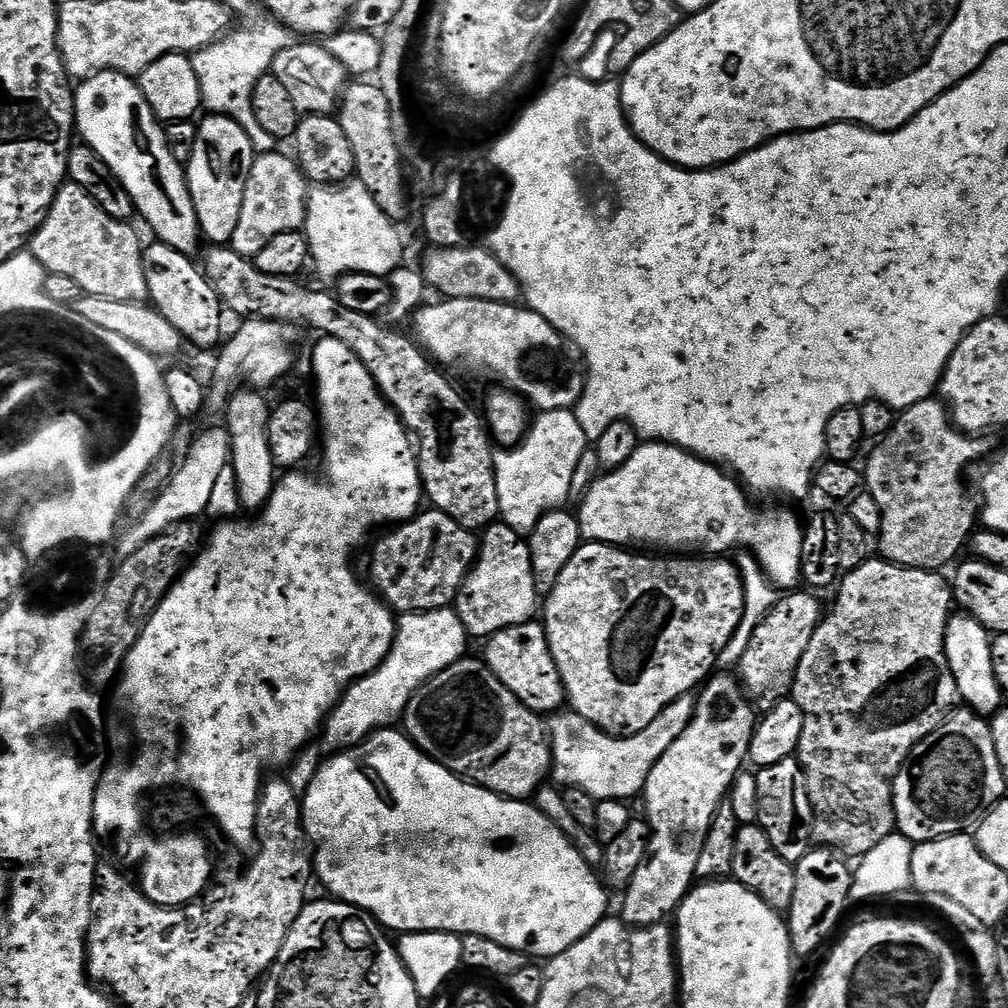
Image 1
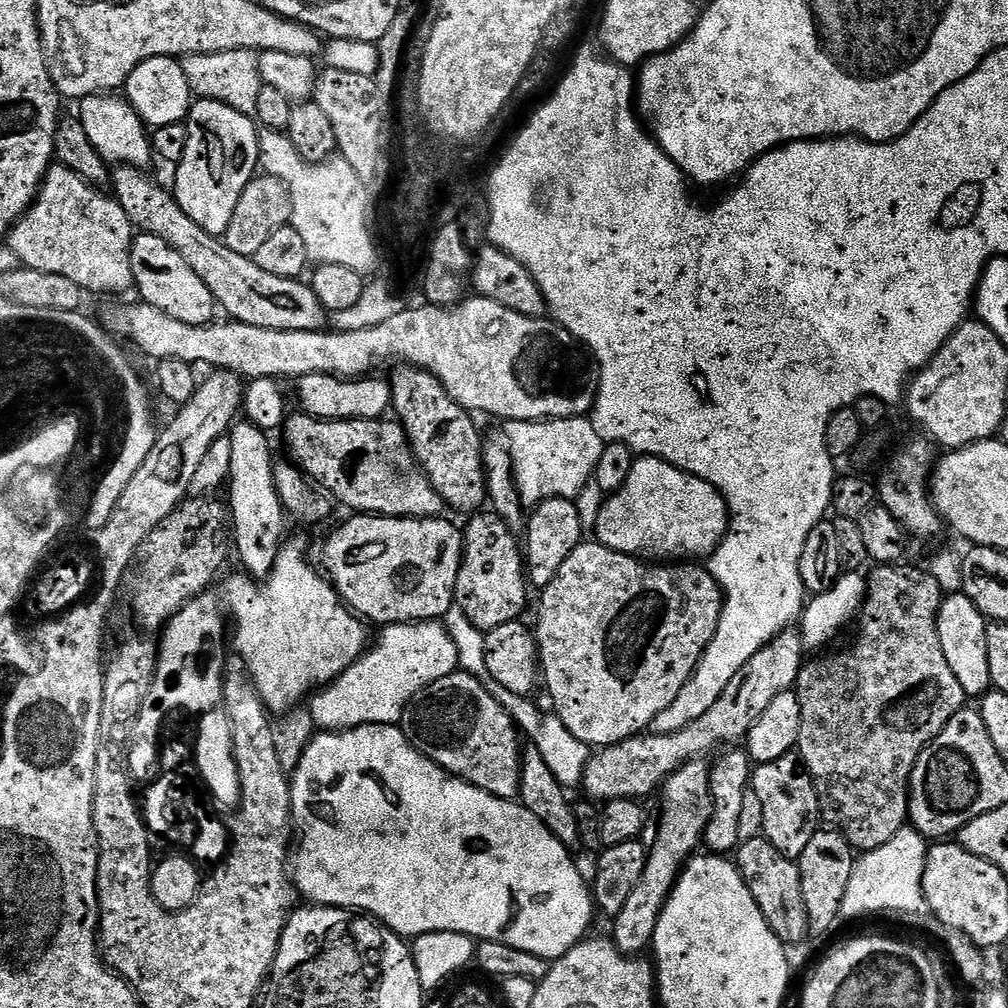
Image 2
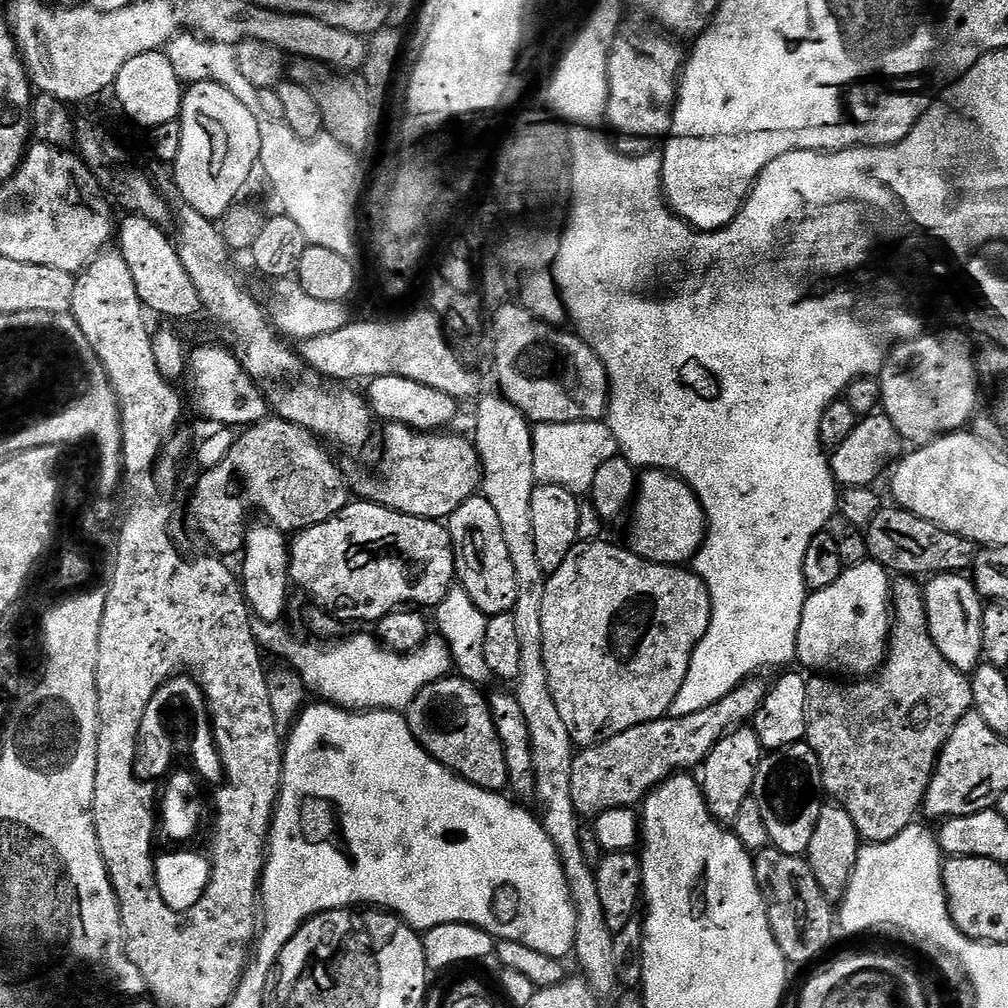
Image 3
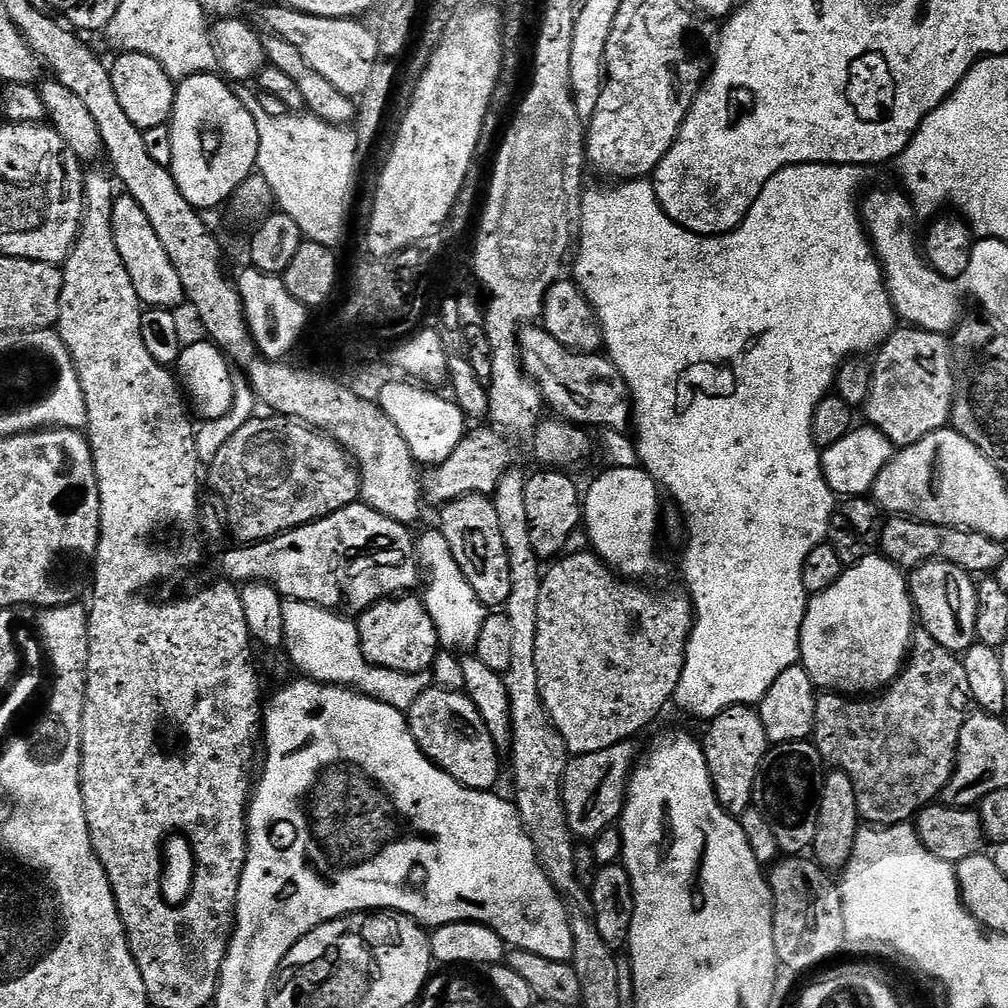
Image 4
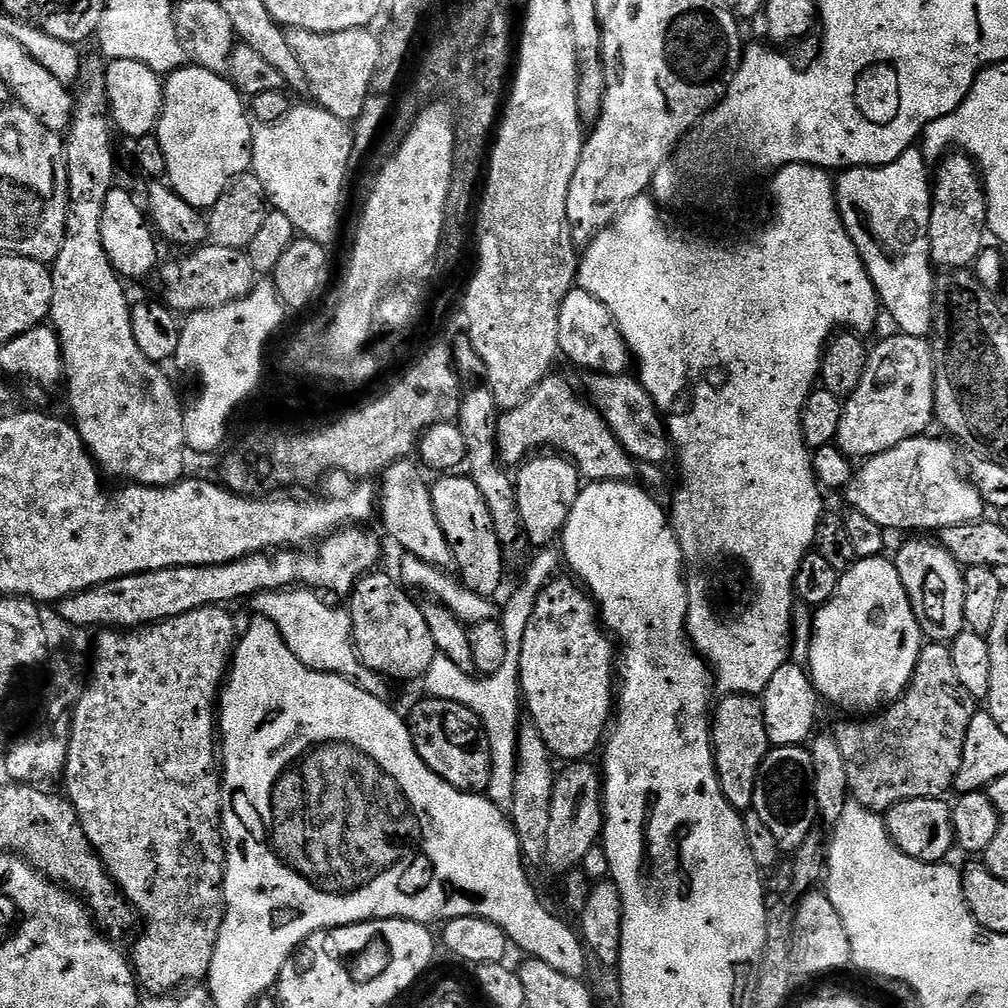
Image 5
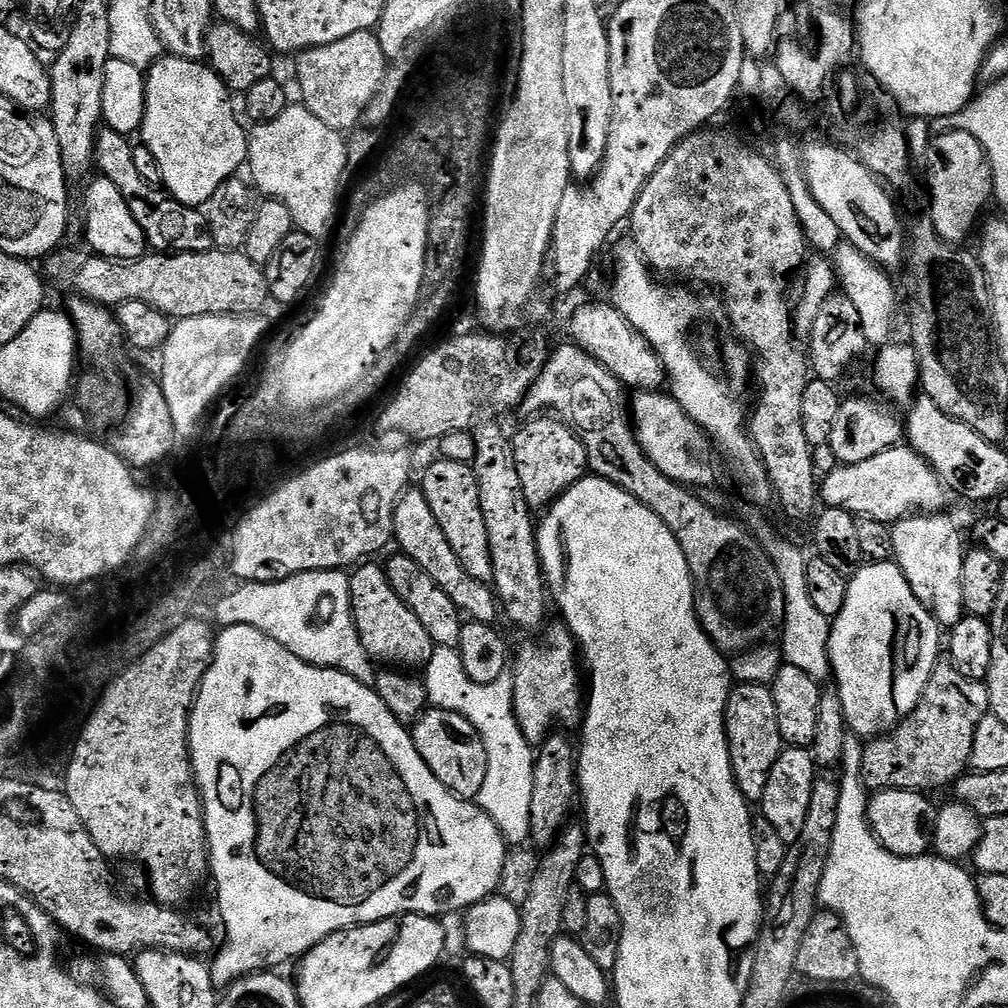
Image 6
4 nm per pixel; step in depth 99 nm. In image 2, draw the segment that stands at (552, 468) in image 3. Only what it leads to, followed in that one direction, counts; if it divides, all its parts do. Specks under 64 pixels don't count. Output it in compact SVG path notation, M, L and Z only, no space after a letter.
M571 416L561 420L510 420L503 425L502 432L507 436L512 451L514 478L520 502L528 510L550 498L576 500L579 492L595 477L598 458L602 458L605 446L604 440L598 438L598 430L594 430L591 419L583 416Z

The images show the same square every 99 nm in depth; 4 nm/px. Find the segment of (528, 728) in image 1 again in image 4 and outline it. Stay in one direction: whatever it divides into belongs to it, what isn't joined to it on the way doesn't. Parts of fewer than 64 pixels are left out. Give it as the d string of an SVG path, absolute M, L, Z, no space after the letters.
M430 686L420 695L418 702L408 708L406 715L408 729L412 731L414 742L418 742L422 754L450 774L450 778L457 780L464 788L479 792L497 787L501 753L494 738L490 738L490 730L486 730L486 722L482 722L482 714L478 714L474 702L470 702L463 691Z

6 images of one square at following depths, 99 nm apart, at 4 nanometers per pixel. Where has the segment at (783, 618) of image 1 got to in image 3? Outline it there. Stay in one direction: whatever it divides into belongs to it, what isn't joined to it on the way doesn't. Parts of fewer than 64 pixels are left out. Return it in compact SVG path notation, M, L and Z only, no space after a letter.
M760 678L745 680L733 692L726 694L726 698L722 698L706 710L698 710L698 714L669 715L662 720L630 726L630 730L614 734L614 738L604 740L600 744L581 747L572 757L570 774L570 794L577 813L584 818L594 818L611 808L632 808L639 805L652 789L670 777L685 770L699 769L710 754L710 750L714 750L714 746L722 737L751 721L756 715L758 706L762 706L768 690L769 685L763 684Z

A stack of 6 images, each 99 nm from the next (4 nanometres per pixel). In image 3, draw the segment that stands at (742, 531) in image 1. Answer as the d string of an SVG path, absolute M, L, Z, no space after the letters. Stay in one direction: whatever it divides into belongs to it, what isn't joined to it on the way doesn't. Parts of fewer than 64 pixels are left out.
M645 471L638 480L638 491L634 497L631 516L632 544L630 543L630 548L643 560L649 560L655 564L677 566L684 566L695 561L696 553L699 552L704 541L708 519L704 516L694 490L685 480L672 475L671 472Z

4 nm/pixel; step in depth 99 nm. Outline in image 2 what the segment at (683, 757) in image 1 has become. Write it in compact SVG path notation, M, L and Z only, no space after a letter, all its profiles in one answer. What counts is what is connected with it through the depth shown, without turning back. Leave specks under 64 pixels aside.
M699 759L683 764L662 785L664 813L660 816L660 829L656 832L656 841L648 848L646 870L642 878L638 878L638 886L634 886L626 906L622 906L620 913L611 921L610 939L616 948L625 952L627 956L640 956L649 951L664 903L672 895L672 887L680 873L701 847L704 831L712 817L712 795L708 781L710 768L704 763L703 759Z

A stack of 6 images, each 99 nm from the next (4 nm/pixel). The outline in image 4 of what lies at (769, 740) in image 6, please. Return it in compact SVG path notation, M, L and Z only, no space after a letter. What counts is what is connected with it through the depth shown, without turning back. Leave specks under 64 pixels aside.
M747 704L722 710L722 714L707 721L706 728L708 733L702 736L704 757L708 763L716 797L728 815L739 818L745 810L753 807L754 782L760 773L762 758L770 747L766 730L760 721L759 711Z

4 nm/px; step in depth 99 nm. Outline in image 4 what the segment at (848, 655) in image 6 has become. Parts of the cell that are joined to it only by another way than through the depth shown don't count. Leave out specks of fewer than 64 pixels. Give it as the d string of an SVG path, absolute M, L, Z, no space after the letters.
M865 554L856 564L845 567L844 573L838 578L838 582L834 582L834 586L830 586L830 590L825 592L817 592L809 599L808 609L804 615L802 622L802 630L800 631L800 664L810 674L813 684L817 689L827 690L832 694L847 694L849 697L856 698L861 694L876 694L888 687L893 680L900 674L900 669L904 667L908 653L913 645L912 633L914 631L914 605L912 602L912 594L908 591L908 581L905 573L896 565L891 564L889 560L882 554Z

